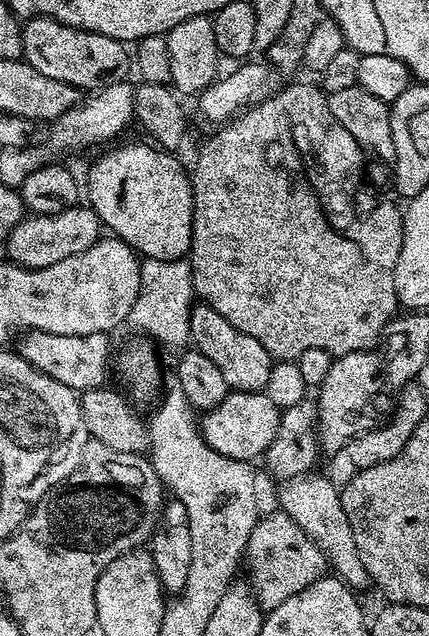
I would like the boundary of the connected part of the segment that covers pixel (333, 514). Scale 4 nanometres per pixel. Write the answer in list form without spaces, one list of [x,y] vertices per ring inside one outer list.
[[[307,473],[292,477],[281,484],[278,491],[277,506],[304,529],[304,533],[320,549],[320,553],[328,564],[329,570],[341,579],[347,587],[371,586],[368,569],[364,569],[364,561],[356,553],[356,537],[352,537],[352,525],[348,525],[348,513],[344,513],[342,492],[339,484],[325,479],[319,473]]]

